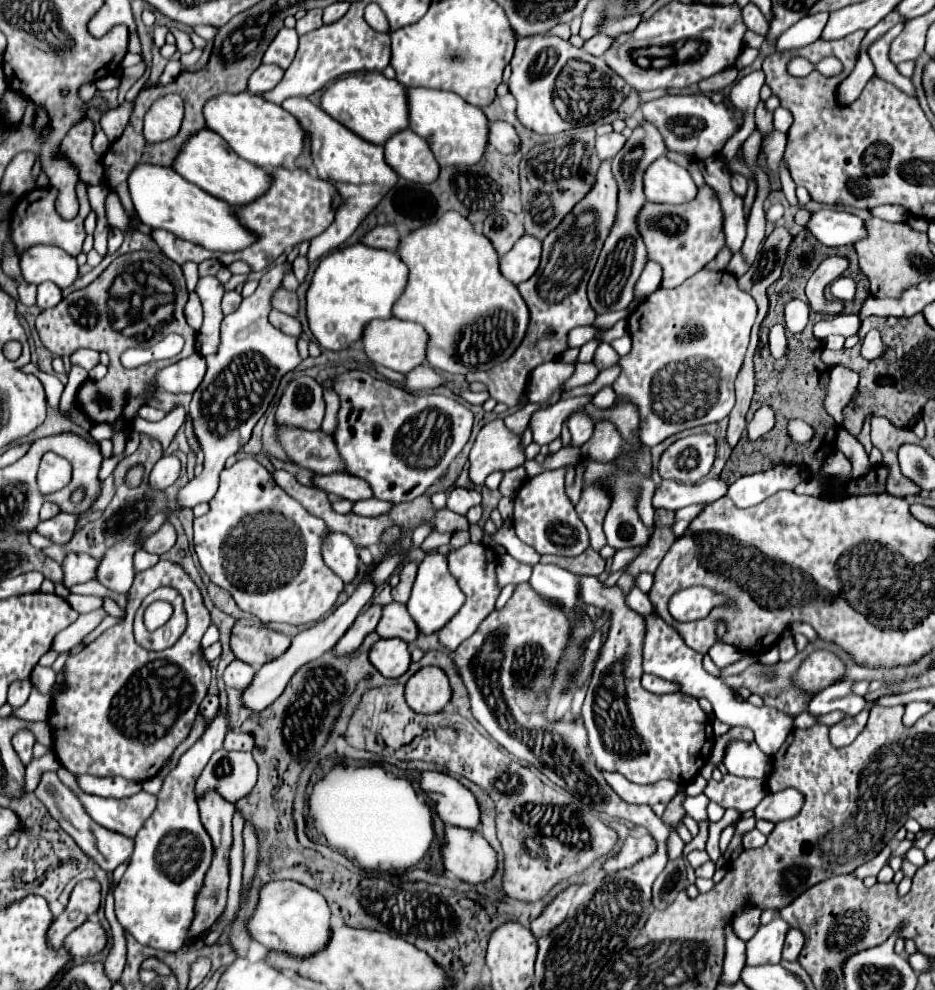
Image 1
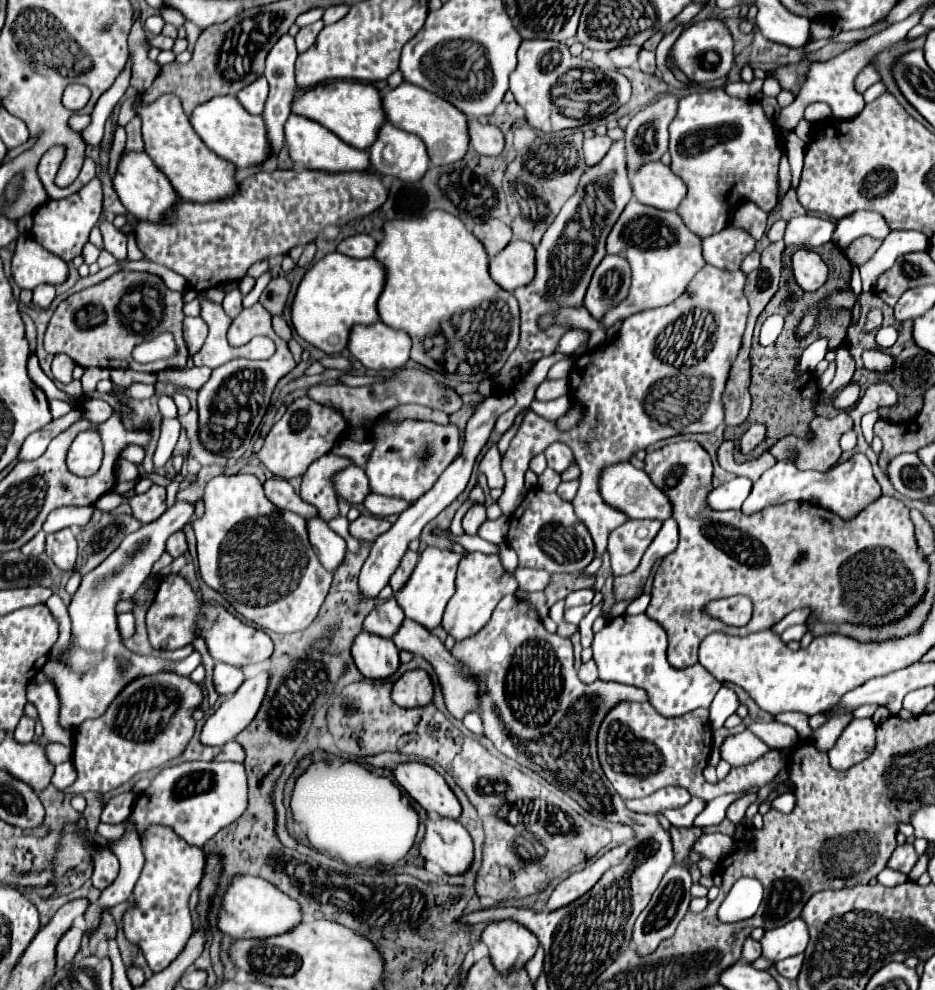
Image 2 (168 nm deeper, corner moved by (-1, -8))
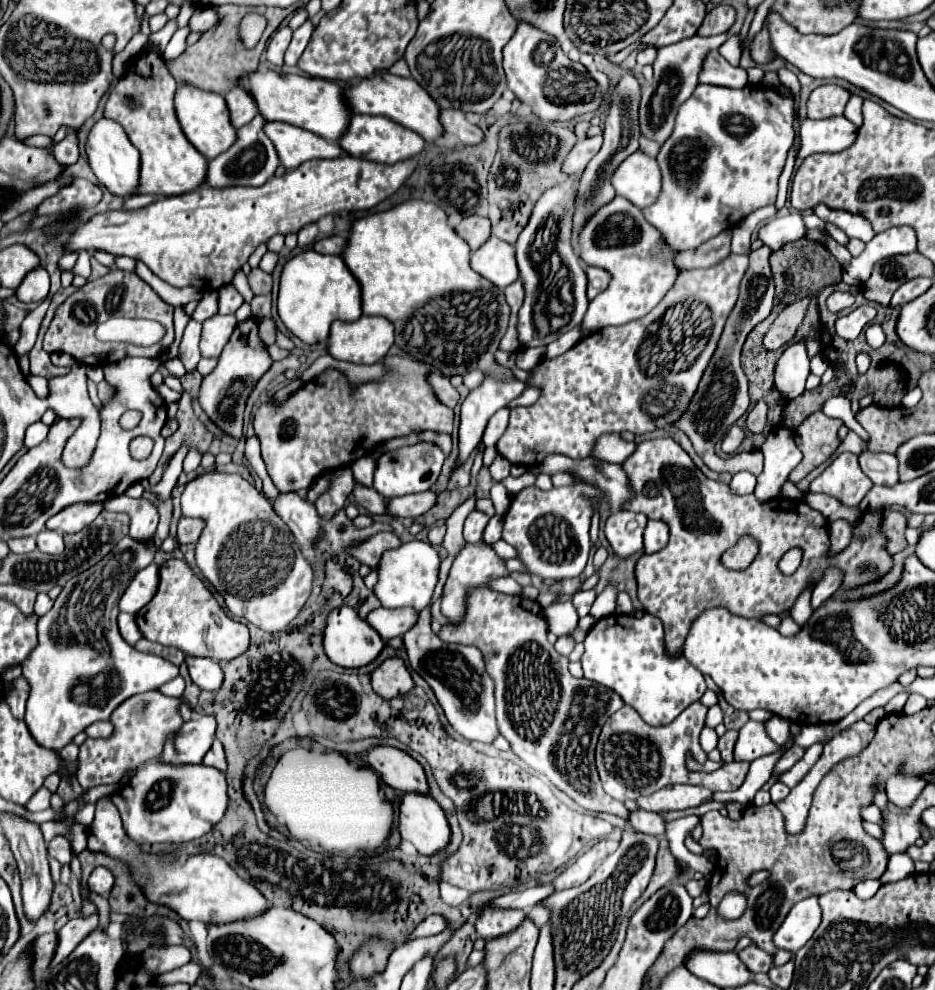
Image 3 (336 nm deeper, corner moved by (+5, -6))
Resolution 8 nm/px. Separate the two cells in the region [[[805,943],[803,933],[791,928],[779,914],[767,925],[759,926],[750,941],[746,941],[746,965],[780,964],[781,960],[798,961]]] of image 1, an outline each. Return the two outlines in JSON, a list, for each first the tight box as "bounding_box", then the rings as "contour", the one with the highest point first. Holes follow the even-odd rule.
[{"bounding_box":[746,914,791,965],"contour":[[[779,914],[767,925],[760,924],[750,941],[746,941],[746,965],[780,964],[787,932],[791,929]]]},{"bounding_box":[782,929,805,962],"contour":[[[791,929],[787,932],[785,944],[782,950],[782,960],[788,962],[798,961],[799,954],[801,953],[805,943],[803,933],[797,929]]]}]

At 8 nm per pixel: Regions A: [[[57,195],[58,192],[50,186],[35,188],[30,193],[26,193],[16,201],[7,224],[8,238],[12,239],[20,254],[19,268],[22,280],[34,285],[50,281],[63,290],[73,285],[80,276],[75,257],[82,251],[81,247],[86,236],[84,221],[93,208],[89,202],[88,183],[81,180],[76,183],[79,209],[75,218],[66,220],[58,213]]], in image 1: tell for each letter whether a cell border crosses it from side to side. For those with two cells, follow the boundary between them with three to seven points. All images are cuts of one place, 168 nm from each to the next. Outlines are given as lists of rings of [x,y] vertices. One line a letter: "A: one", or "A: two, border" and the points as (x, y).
A: two, border (19, 253), (28, 246), (50, 244), (62, 248), (74, 257)

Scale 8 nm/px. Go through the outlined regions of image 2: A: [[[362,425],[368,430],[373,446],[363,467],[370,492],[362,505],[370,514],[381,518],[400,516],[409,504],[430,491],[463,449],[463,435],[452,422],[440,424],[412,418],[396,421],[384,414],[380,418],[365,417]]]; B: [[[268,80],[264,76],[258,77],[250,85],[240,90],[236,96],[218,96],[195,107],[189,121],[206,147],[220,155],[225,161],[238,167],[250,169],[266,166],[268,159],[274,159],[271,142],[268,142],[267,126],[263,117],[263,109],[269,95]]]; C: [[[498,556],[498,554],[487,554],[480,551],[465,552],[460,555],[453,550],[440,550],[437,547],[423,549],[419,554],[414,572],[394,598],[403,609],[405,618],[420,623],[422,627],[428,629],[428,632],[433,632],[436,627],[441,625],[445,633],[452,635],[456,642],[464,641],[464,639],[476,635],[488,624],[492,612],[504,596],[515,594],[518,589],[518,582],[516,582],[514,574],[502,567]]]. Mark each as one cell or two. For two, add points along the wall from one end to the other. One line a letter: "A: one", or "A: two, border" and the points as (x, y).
A: two, border (370, 492), (402, 499), (408, 504)
B: two, border (236, 96), (237, 100), (250, 113), (262, 114)
C: two, border (463, 555), (456, 567), (454, 577), (455, 591), (447, 602), (441, 624)

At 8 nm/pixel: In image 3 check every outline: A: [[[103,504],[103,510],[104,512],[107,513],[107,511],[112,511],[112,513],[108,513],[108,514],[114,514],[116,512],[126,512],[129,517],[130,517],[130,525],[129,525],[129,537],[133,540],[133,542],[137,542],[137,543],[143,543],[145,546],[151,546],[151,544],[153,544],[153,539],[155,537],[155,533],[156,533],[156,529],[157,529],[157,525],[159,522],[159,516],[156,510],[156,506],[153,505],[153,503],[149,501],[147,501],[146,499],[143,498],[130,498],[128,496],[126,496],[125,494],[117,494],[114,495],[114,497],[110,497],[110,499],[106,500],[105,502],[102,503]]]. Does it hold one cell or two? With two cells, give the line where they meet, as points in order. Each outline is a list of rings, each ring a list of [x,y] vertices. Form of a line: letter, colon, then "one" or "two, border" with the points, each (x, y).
A: one

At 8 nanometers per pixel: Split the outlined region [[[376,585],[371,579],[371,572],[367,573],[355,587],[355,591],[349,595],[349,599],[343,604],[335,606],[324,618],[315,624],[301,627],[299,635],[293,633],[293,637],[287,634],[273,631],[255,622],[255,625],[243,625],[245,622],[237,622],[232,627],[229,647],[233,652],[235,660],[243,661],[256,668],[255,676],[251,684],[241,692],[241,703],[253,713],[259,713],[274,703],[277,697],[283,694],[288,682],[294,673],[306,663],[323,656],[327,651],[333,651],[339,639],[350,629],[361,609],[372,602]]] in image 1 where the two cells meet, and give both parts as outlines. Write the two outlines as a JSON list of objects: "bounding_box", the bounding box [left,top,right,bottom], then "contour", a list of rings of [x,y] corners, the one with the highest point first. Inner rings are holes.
[{"bounding_box":[241,572,376,713],"contour":[[[371,572],[367,573],[355,587],[355,591],[349,595],[349,599],[343,604],[335,606],[330,613],[326,614],[324,618],[316,621],[315,624],[307,625],[307,627],[301,627],[299,635],[297,632],[293,633],[291,637],[291,645],[283,652],[279,657],[276,657],[273,661],[268,661],[267,664],[263,664],[256,668],[255,676],[251,684],[241,692],[241,703],[243,707],[247,707],[253,713],[259,713],[266,709],[269,705],[274,703],[277,697],[283,694],[283,690],[287,688],[288,682],[291,677],[294,677],[294,673],[302,668],[306,663],[317,659],[319,656],[323,656],[323,653],[327,651],[333,651],[335,645],[337,645],[339,639],[343,637],[343,634],[350,629],[356,617],[361,613],[361,609],[368,603],[372,602],[372,598],[375,593],[376,585],[371,579]]]},{"bounding_box":[229,622,291,668],"contour":[[[237,622],[232,627],[229,647],[235,660],[243,661],[258,668],[268,661],[273,661],[291,645],[291,637],[273,631],[255,622],[255,625],[243,625]]]}]

